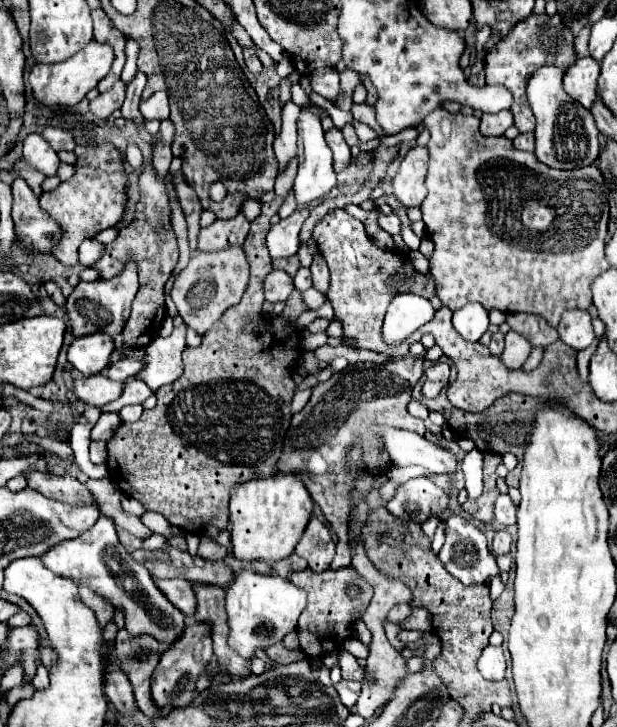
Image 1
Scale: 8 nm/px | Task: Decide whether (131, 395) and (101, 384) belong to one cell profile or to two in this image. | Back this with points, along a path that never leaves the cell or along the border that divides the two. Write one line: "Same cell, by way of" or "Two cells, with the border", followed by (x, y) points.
Two cells, with the border (100, 408), (120, 398), (123, 393), (124, 387)

